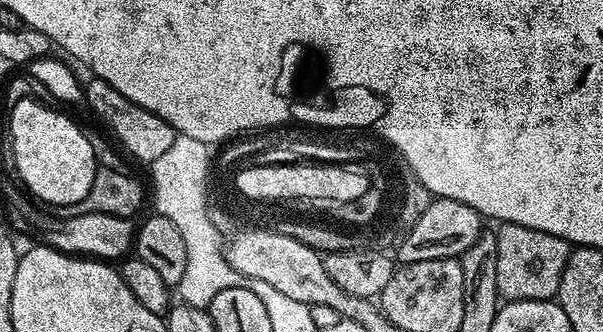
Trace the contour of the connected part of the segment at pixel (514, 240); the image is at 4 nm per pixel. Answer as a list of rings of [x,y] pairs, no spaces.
[[[501,224],[495,233],[498,240],[496,281],[500,299],[505,302],[554,299],[567,266],[571,245],[563,238],[555,238],[555,234],[518,224]]]

